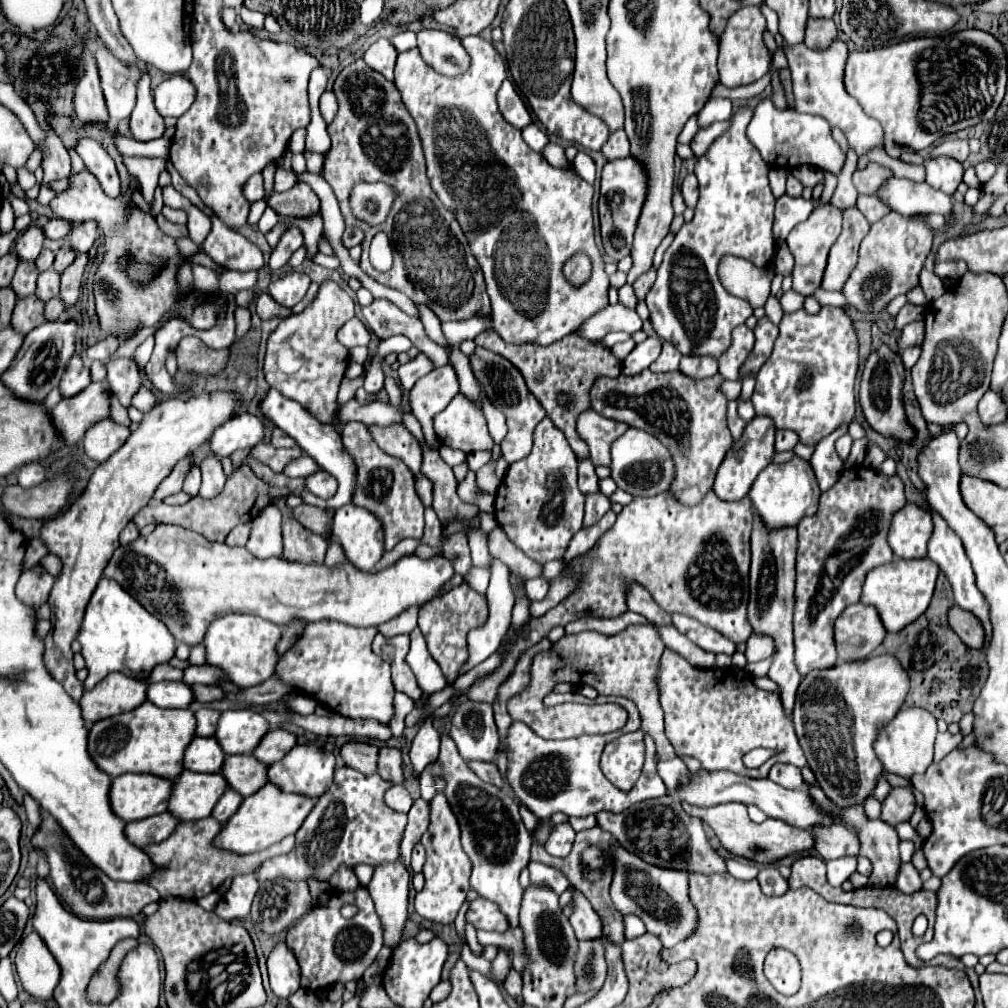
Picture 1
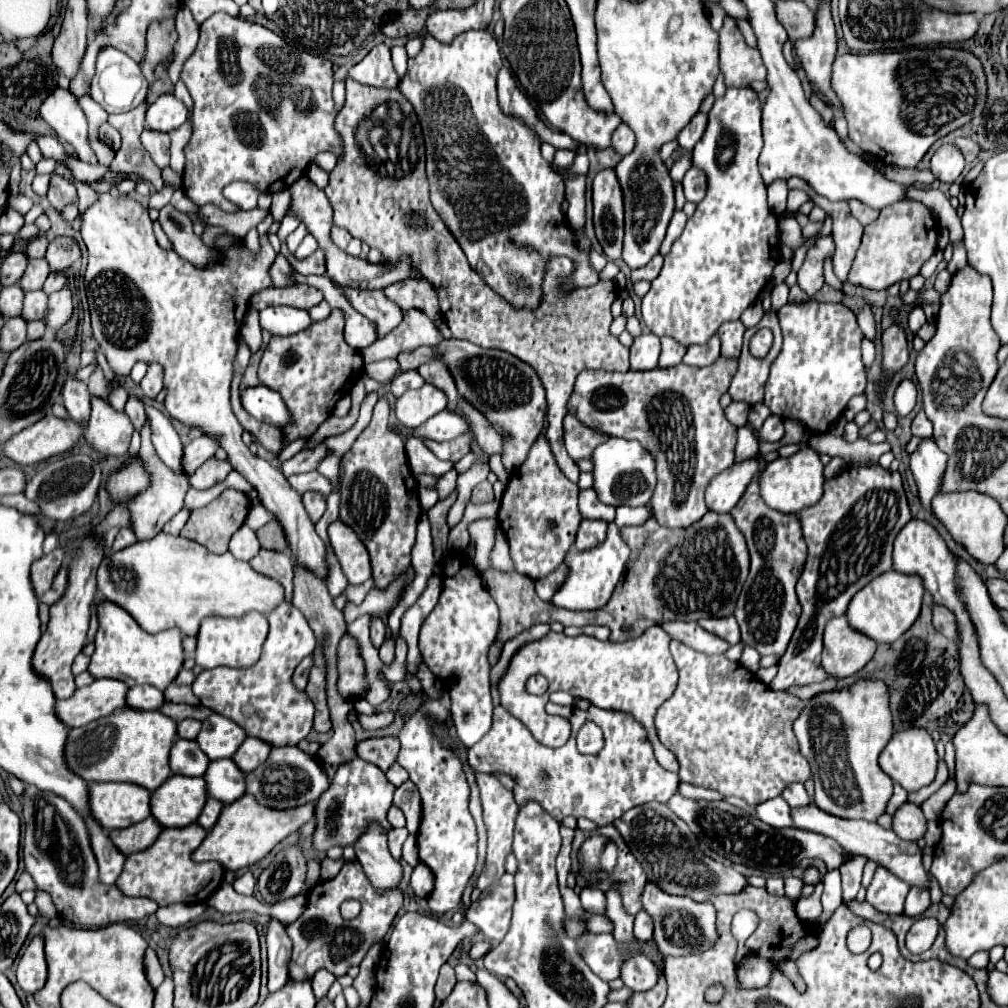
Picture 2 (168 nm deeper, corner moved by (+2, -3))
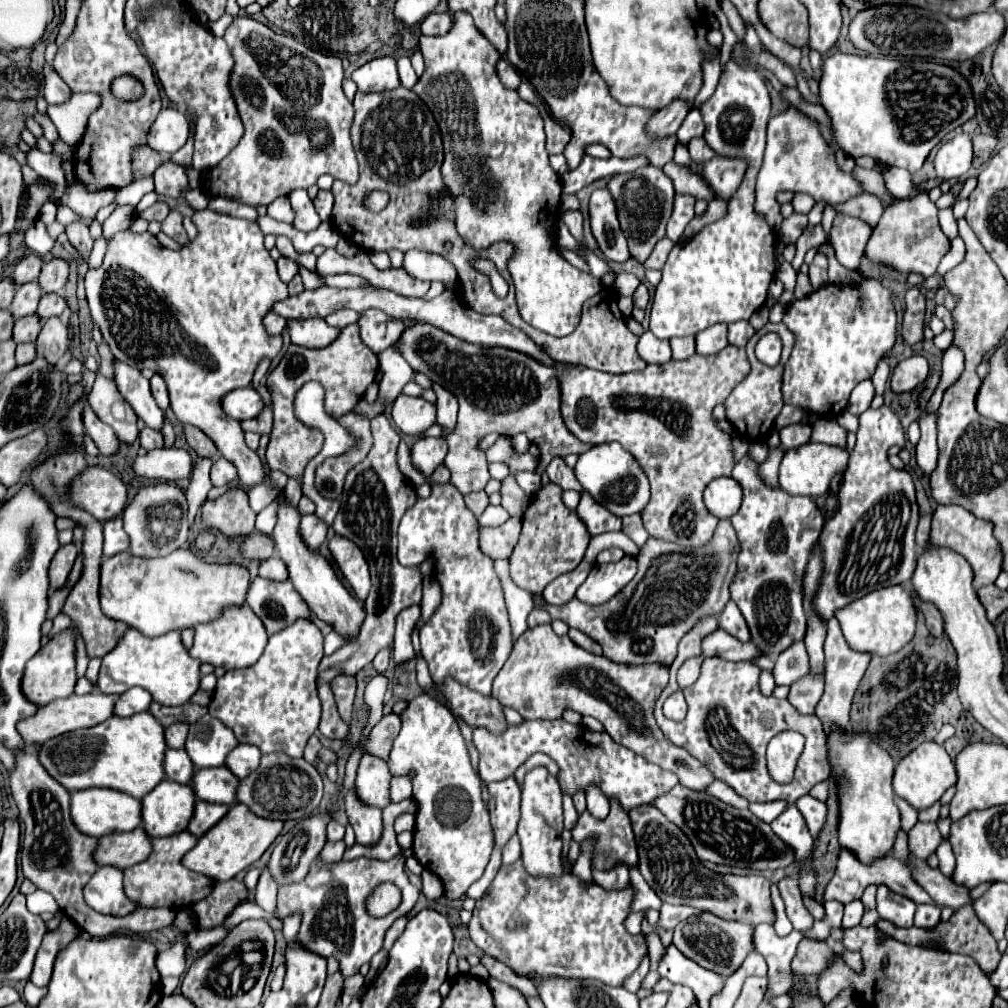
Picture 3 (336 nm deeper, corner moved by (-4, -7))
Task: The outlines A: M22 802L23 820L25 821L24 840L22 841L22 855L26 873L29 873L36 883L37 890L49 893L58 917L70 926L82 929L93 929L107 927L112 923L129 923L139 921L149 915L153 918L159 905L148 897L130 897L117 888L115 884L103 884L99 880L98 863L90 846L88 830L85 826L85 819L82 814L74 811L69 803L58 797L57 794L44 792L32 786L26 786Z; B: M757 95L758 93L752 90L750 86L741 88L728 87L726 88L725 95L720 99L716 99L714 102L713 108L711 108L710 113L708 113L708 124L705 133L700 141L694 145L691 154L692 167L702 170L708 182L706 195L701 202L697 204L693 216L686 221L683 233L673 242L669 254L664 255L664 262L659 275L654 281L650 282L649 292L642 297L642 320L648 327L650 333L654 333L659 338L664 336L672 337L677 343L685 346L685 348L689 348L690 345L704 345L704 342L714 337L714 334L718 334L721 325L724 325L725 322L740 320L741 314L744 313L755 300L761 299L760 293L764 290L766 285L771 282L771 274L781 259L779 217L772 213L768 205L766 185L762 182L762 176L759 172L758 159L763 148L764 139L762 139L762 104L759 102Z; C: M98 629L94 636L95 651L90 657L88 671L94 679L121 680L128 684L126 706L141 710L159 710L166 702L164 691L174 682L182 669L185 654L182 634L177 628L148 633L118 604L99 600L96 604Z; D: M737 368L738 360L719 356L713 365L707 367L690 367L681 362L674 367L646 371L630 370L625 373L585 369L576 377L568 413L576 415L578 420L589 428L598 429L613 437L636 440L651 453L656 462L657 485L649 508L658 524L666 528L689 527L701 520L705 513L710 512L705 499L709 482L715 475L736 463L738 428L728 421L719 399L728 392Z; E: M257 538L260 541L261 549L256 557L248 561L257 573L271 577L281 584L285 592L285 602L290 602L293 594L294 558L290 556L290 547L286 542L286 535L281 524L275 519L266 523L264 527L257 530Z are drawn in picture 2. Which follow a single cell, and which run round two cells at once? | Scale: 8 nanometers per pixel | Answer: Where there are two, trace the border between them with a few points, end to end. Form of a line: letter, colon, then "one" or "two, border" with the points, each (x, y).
A: one
B: one
C: two, border (130, 687), (134, 684), (145, 683), (163, 692)
D: one
E: two, border (261, 546), (275, 550), (288, 553)

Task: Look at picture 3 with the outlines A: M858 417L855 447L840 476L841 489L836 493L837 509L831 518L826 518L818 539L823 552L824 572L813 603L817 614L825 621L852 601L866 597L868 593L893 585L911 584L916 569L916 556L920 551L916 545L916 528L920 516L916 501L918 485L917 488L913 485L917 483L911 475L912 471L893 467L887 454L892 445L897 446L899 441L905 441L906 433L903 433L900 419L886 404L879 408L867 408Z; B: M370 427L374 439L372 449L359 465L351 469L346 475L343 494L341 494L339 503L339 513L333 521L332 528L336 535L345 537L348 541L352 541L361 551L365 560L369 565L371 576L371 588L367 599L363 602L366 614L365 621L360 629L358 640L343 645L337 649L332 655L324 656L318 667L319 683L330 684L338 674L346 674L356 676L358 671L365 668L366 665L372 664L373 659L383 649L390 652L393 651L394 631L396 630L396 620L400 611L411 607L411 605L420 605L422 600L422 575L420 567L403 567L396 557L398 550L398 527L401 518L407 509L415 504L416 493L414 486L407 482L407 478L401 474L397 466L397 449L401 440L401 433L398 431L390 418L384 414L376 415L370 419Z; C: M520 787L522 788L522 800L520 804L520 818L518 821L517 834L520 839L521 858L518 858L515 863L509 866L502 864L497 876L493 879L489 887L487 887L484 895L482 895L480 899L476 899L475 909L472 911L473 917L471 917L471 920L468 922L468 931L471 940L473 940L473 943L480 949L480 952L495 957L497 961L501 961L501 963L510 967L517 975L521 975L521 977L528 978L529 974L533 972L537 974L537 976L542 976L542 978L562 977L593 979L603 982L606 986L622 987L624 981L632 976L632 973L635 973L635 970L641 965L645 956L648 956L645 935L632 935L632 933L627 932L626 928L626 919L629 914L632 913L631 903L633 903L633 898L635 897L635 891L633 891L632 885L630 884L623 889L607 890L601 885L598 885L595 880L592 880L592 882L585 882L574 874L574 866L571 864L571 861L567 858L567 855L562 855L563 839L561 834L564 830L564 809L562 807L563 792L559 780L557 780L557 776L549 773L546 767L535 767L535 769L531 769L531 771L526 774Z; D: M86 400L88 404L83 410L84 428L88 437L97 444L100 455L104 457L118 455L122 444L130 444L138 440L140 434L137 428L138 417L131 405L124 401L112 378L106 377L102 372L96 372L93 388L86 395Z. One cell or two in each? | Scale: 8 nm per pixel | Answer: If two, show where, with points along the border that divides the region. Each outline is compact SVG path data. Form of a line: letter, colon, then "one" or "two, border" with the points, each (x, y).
A: one
B: one
C: two, border (562, 855), (559, 874), (540, 877), (533, 876), (525, 870), (521, 857)
D: two, border (87, 406), (100, 420), (110, 426), (122, 443)

